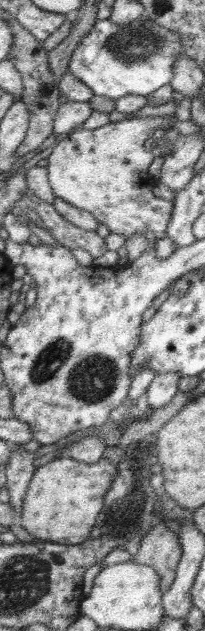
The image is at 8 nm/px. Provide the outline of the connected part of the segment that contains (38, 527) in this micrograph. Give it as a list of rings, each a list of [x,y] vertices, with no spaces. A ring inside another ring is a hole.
[[[67,456],[51,459],[35,469],[22,502],[18,524],[40,541],[65,545],[82,543],[96,526],[104,498],[117,473],[117,465],[104,457],[91,463],[77,462]]]

